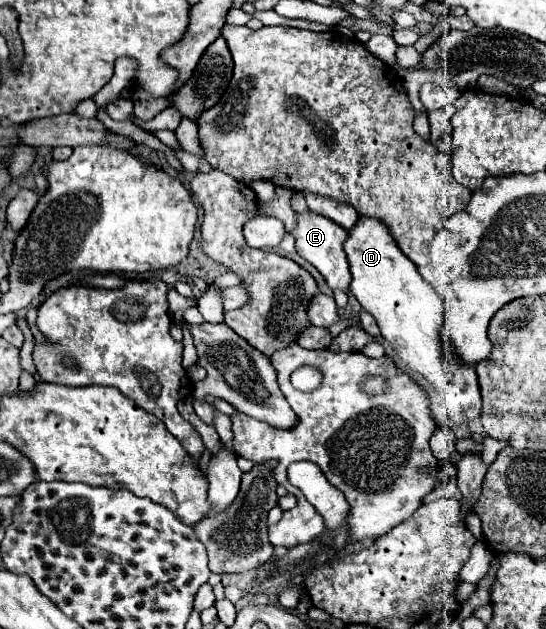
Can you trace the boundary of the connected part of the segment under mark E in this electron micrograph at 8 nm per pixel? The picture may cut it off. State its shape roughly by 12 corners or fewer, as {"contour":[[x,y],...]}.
{"contour":[[297,213],[295,249],[347,291],[347,231],[315,213]]}

